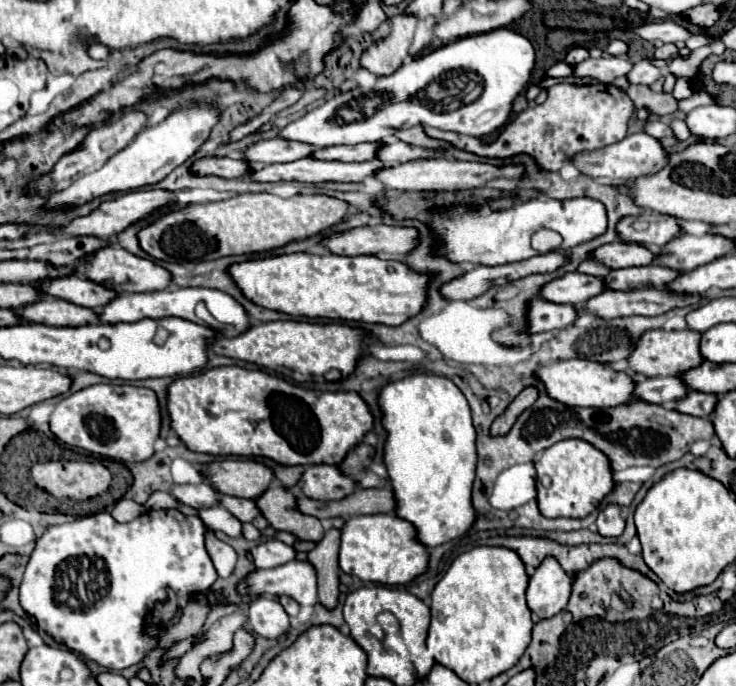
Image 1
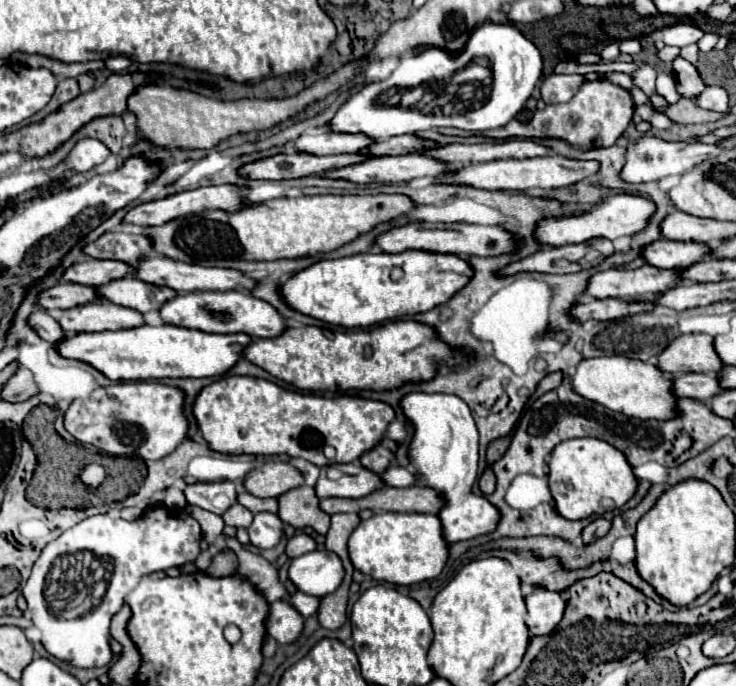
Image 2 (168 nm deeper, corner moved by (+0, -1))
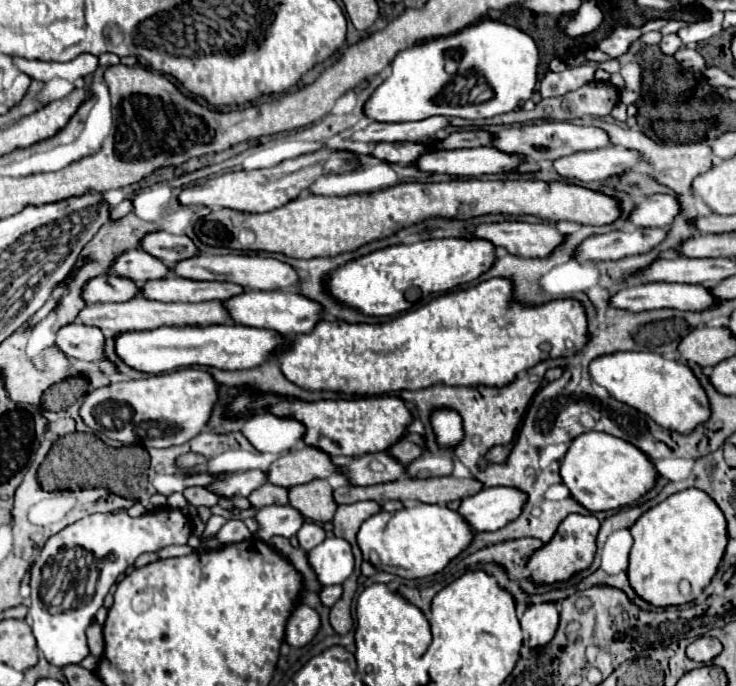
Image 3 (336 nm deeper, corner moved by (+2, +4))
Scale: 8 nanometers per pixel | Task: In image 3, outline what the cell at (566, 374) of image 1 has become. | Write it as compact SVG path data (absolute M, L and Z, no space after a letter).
M615 353L591 361L589 371L591 379L615 399L645 413L663 429L687 435L711 417L707 393L687 363L665 359L659 353Z

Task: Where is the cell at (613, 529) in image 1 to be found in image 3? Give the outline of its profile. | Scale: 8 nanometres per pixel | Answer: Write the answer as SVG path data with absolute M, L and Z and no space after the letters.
M571 513L561 521L557 527L557 533L553 535L553 541L547 541L541 549L535 549L533 555L527 561L527 571L533 583L537 585L553 585L553 583L565 583L569 581L575 573L585 571L591 567L593 557L595 557L595 537L599 531L599 519L595 515L579 515Z

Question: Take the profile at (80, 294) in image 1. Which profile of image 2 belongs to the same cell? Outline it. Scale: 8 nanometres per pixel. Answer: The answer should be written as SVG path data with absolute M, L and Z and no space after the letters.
M135 276L111 280L103 286L97 286L95 292L99 298L107 302L141 312L145 323L152 326L164 324L159 308L163 302L171 300L177 294L175 290L165 288L165 286L151 286L147 282L139 282Z

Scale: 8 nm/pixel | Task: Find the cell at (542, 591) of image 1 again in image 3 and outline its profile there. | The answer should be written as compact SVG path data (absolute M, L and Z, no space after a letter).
M541 603L527 607L521 617L525 645L529 645L531 649L545 647L557 633L557 625L559 625L559 611L555 603Z

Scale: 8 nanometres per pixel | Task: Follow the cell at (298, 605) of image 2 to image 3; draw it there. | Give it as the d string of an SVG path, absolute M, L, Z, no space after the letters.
M341 585L323 587L323 591L319 595L321 595L321 601L323 601L325 607L333 607L339 601L339 597L341 597Z

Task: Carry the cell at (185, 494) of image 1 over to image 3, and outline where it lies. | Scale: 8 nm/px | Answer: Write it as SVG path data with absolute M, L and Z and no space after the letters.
M253 469L253 471L243 471L243 473L221 477L209 487L209 491L219 493L223 497L247 497L251 491L255 491L263 483L267 483L267 473Z

